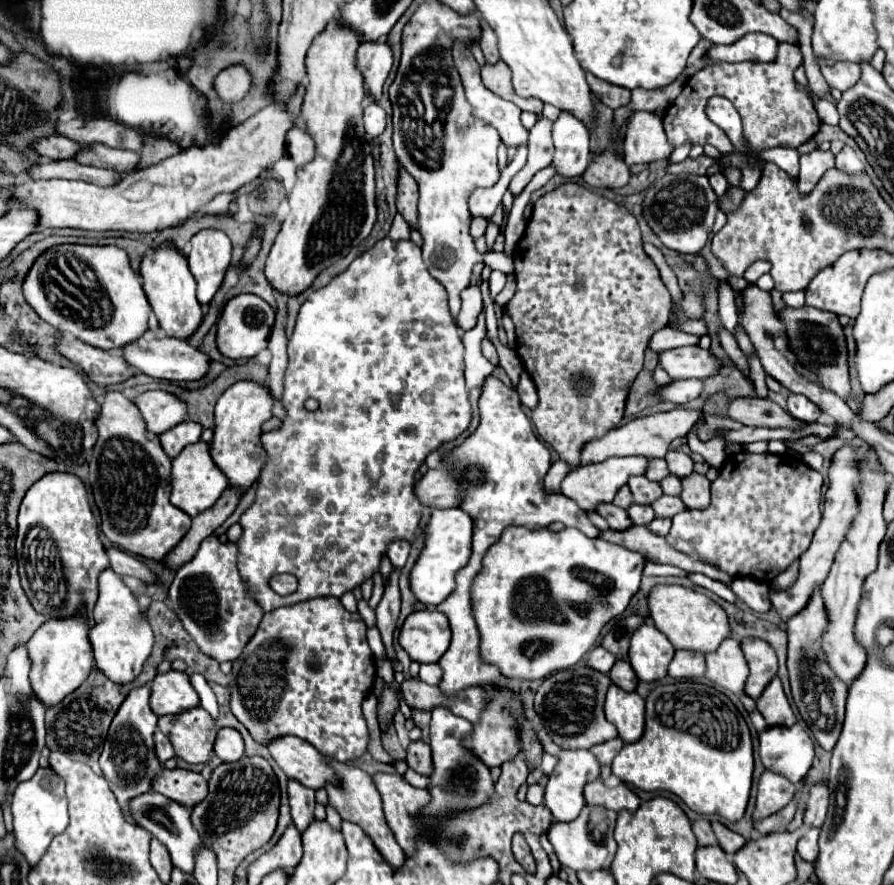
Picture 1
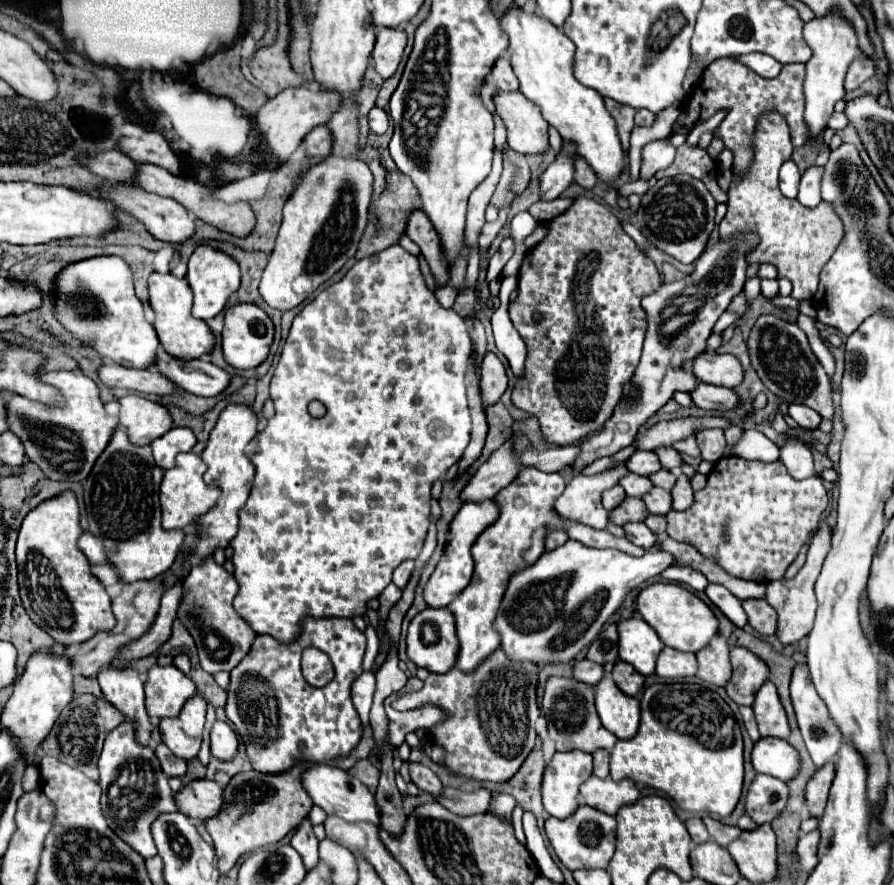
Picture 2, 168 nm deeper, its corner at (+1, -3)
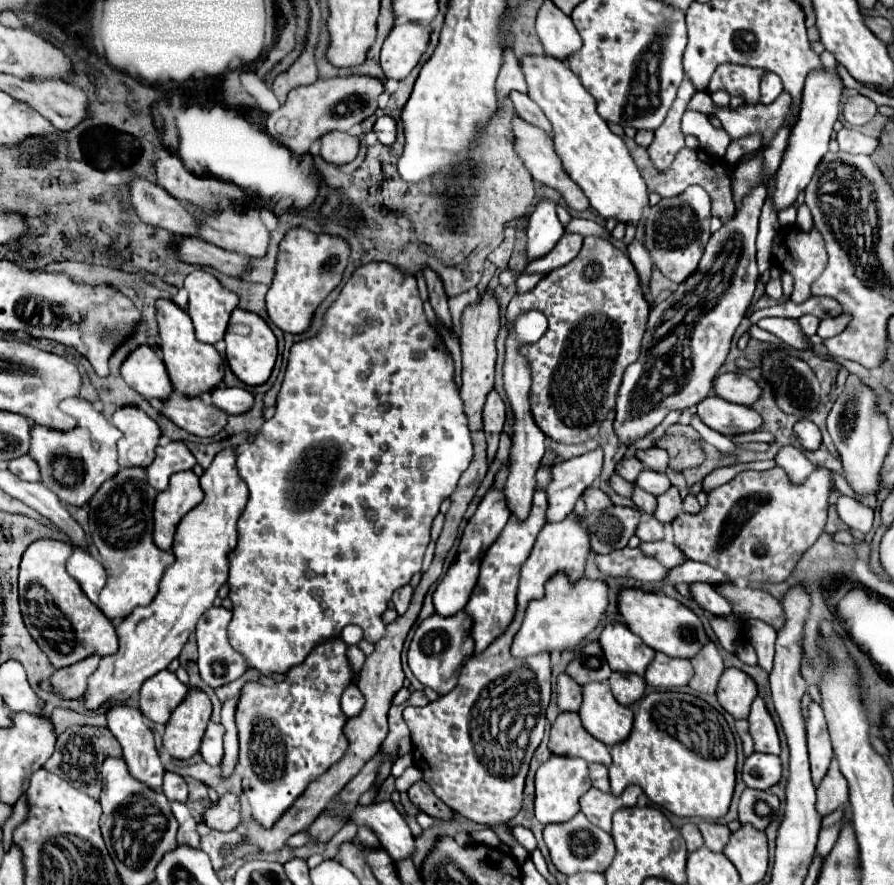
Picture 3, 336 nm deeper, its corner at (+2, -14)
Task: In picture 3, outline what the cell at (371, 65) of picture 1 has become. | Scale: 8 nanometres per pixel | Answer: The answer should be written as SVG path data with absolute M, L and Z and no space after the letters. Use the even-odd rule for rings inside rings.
M417 21L397 23L391 29L381 49L381 67L387 79L401 81L415 69L429 45L431 31L431 25L421 25Z

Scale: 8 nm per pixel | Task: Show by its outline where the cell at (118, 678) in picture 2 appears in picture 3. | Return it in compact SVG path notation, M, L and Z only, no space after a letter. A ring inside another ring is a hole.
M113 705L109 711L107 711L107 727L109 731L115 735L115 739L119 741L119 745L123 747L123 759L129 767L129 773L145 783L149 789L153 791L161 791L161 783L163 783L163 763L157 755L157 749L155 749L155 741L153 741L153 733L151 729L147 727L145 723L145 717L139 713L139 709L133 709L133 707L127 707L127 705Z

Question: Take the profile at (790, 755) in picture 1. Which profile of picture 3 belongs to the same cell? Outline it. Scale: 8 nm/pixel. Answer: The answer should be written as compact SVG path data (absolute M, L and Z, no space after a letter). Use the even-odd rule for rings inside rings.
M753 753L745 757L741 777L751 789L769 789L781 779L781 761L777 755Z

